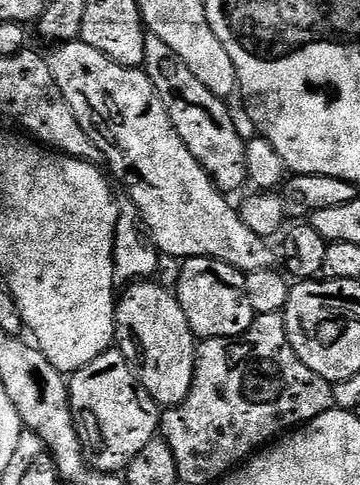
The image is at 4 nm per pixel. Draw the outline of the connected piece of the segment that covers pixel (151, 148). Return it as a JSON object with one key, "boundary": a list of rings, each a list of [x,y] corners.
{"boundary":[[[81,41],[73,43],[64,43],[53,48],[54,51],[48,55],[50,72],[56,81],[56,85],[60,89],[60,93],[64,97],[64,101],[68,101],[68,105],[72,109],[72,113],[76,117],[76,121],[80,121],[80,129],[84,129],[84,133],[92,141],[92,145],[97,149],[99,156],[104,160],[105,166],[110,166],[109,174],[116,180],[117,186],[126,190],[125,198],[129,202],[136,205],[138,217],[142,221],[142,226],[148,232],[148,239],[153,246],[157,247],[163,256],[166,255],[170,259],[178,259],[177,261],[185,261],[187,259],[219,259],[228,265],[232,265],[238,271],[243,273],[251,273],[253,271],[269,271],[275,266],[274,251],[269,247],[267,240],[263,236],[252,233],[252,229],[248,229],[244,225],[242,218],[238,215],[238,207],[230,204],[225,194],[215,187],[214,182],[210,180],[208,174],[202,166],[196,161],[196,157],[192,157],[192,153],[188,153],[188,145],[184,145],[184,141],[180,141],[180,133],[176,133],[176,129],[172,125],[172,121],[168,117],[168,113],[164,109],[164,105],[160,101],[160,97],[156,93],[156,89],[152,85],[152,81],[146,76],[145,70],[136,67],[122,67],[116,61],[112,61],[104,53],[100,53],[100,49],[92,49],[88,44]]]}

